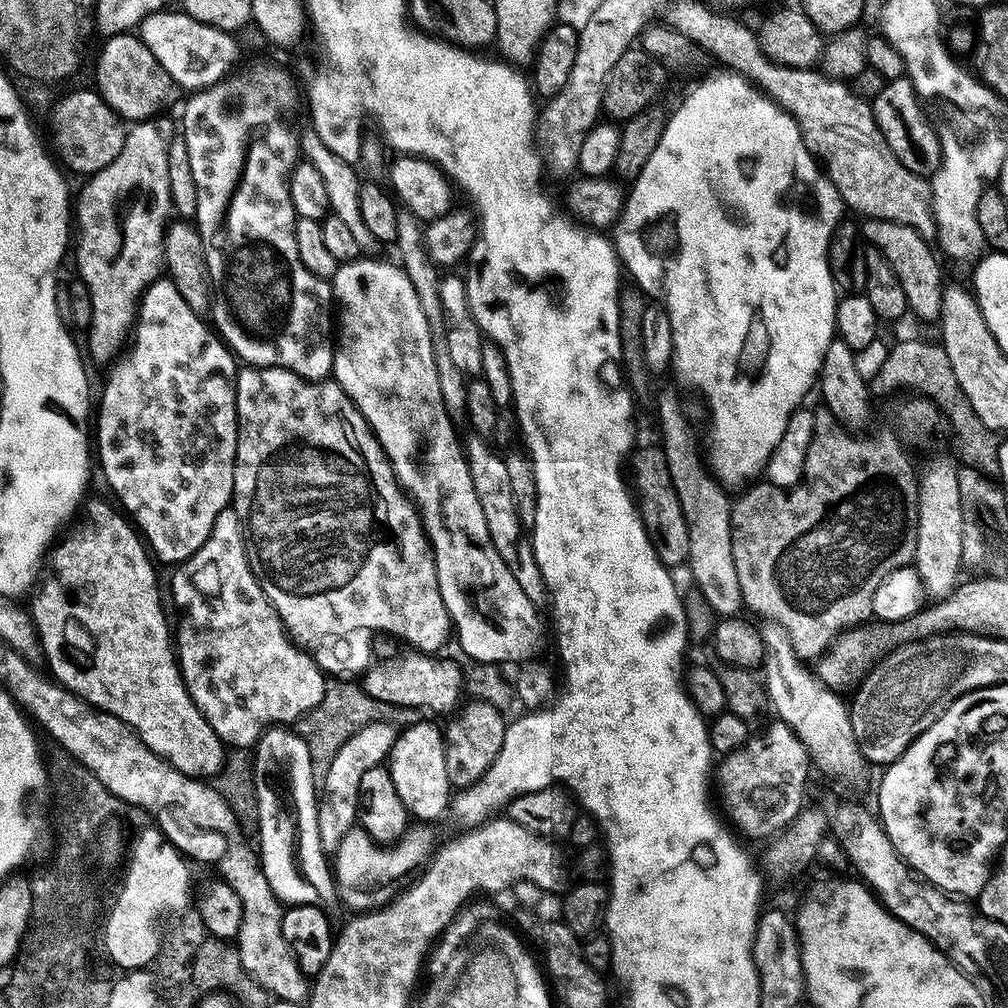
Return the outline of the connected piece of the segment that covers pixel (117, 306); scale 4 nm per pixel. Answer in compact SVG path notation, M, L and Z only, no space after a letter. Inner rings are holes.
M159 114L157 116L151 116L150 119L148 120L137 120L135 123L131 125L126 131L126 142L122 142L122 150L118 154L118 158L114 158L114 162L110 162L110 166L106 166L102 170L98 170L97 172L91 173L87 177L88 180L84 184L84 189L81 190L80 192L80 201L77 202L75 201L74 204L74 220L76 223L76 220L78 223L80 223L80 245L77 246L76 248L76 268L78 271L80 271L80 276L79 279L82 281L82 283L87 286L88 288L88 293L90 294L90 306L92 307L92 323L88 325L86 329L86 335L88 335L88 352L87 355L91 357L90 355L93 356L93 358L98 361L98 362L112 362L117 359L121 355L122 349L125 347L126 341L129 339L130 336L130 331L133 329L134 323L136 321L136 314L140 306L140 298L141 295L144 291L145 288L148 288L149 286L152 285L156 280L161 279L162 276L162 269L164 268L164 230L166 227L166 223L169 221L170 215L168 216L168 212L171 213L173 211L173 206L172 206L172 195L170 194L170 173L168 171L168 168L166 167L166 162L168 161L168 151L170 150L170 142L172 141L172 137L177 135L178 132L178 124L176 121L176 124L174 121L171 120L170 117L168 117L168 114Z

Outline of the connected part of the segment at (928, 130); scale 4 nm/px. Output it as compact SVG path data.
M907 75L887 81L881 93L870 103L878 130L882 130L882 138L886 138L886 146L890 146L890 150L894 150L894 158L898 158L898 162L902 162L902 166L906 166L906 170L925 178L932 177L940 168L938 134Z

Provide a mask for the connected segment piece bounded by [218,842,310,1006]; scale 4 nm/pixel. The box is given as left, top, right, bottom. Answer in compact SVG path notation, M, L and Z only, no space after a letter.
M229 843L218 869L219 879L228 884L242 902L242 926L234 942L246 974L264 988L269 997L285 1000L293 1006L303 1005L310 996L310 980L282 934L285 905L274 894L274 890L270 890L270 882L266 882L266 874L260 869L253 845L251 848L248 844Z

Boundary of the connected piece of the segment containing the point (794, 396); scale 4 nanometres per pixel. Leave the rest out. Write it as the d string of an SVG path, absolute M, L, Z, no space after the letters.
M719 70L719 71L720 71L720 72L716 72L716 73L714 73L714 74L713 74L713 76L708 76L708 77L706 77L706 78L705 78L705 80L704 80L704 81L702 81L702 82L701 82L701 84L700 84L700 85L698 85L698 86L697 86L697 88L696 88L696 89L694 89L694 90L693 90L693 92L692 92L692 93L690 93L690 94L689 94L689 96L688 96L688 97L686 97L686 98L685 98L685 100L684 100L684 101L682 101L682 102L681 102L681 104L680 104L680 105L678 105L678 106L677 106L677 108L676 108L676 109L675 109L675 108L674 108L674 107L673 107L673 108L672 108L672 109L671 109L671 112L670 112L670 115L669 115L669 118L668 118L668 125L667 125L667 126L666 126L666 130L662 130L662 139L660 139L660 140L659 140L659 141L658 141L658 146L657 146L657 148L655 148L655 149L654 149L654 155L652 155L652 157L651 157L651 158L650 158L650 162L646 162L646 166L642 166L642 170L641 170L641 171L640 171L640 172L639 172L639 173L638 173L638 175L636 175L636 179L635 179L635 180L633 180L633 181L631 181L631 184L630 184L630 187L629 187L629 188L628 188L628 189L627 189L627 192L626 192L626 199L625 199L625 202L624 202L624 210L623 210L623 212L622 212L622 214L621 214L621 215L620 215L620 221L619 221L619 222L618 222L618 223L616 223L616 225L615 225L615 226L614 226L614 233L615 233L615 232L616 232L616 236L615 236L615 235L614 235L614 247L615 247L615 250L616 250L616 255L617 255L617 256L619 256L619 257L620 257L620 263L621 263L621 265L622 265L622 268L623 268L623 271L624 271L624 272L625 272L625 273L627 273L627 275L628 275L628 272L629 272L629 274L630 274L630 275L632 275L632 276L633 276L633 278L634 278L634 279L636 279L636 284L637 284L637 286L638 286L638 287L640 287L640 288L641 288L641 290L642 290L642 291L644 291L644 292L645 292L645 294L646 294L646 295L648 295L648 296L652 296L652 297L648 297L648 298L651 298L651 299L652 299L652 300L653 300L653 301L655 301L655 303L658 303L658 304L661 304L661 306L663 306L663 308L665 308L665 309L666 309L666 311L668 311L668 313L669 313L669 314L670 314L670 326L671 326L671 328L673 328L673 330L674 330L674 354L673 354L673 355L672 355L672 362L671 362L671 367L672 367L672 368L673 368L673 369L674 369L674 372L675 372L675 368L676 368L676 372L677 372L677 374L678 374L678 375L680 375L680 376L681 376L681 378L682 378L682 379L684 379L684 380L685 380L685 382L686 382L686 383L688 383L688 384L693 384L693 386L694 386L694 387L696 387L696 388L697 388L697 390L698 390L698 391L700 391L700 392L701 392L701 394L702 394L702 395L704 395L704 396L705 396L705 398L706 398L706 399L708 399L708 408L709 408L709 410L710 410L710 411L712 411L712 424L713 424L713 426L714 426L714 427L716 427L716 429L714 429L714 430L713 430L713 432L712 432L712 449L710 449L710 450L709 450L709 452L708 452L708 449L707 449L707 452L706 452L706 460L707 460L707 463L708 463L708 464L709 464L709 465L710 465L710 468L711 468L711 471L712 471L712 472L713 472L713 473L714 473L714 475L715 475L715 477L716 477L716 479L717 479L717 480L719 480L719 481L721 481L721 482L723 482L723 483L724 483L724 484L725 484L725 485L728 485L728 486L731 486L731 484L740 484L740 483L741 483L741 484L740 484L740 485L743 485L743 484L744 484L744 483L745 483L745 482L748 482L748 481L751 481L751 480L752 480L752 479L753 479L753 478L756 478L756 477L752 477L752 478L751 478L751 476L756 476L756 475L758 475L758 474L759 474L759 472L760 472L760 475L761 475L761 472L762 472L762 471L763 471L763 470L764 470L764 469L765 469L765 466L766 466L766 463L767 463L767 460L768 460L768 459L769 459L769 457L771 457L771 456L772 456L772 452L773 452L773 451L774 451L774 450L775 450L775 448L776 448L776 447L777 447L777 446L778 446L778 442L780 442L780 441L781 441L781 440L782 440L782 434L784 434L784 433L785 433L785 432L786 432L786 426L787 426L787 425L788 425L788 422L789 422L789 420L790 420L790 418L791 418L791 417L792 417L792 415L794 415L794 413L795 413L795 412L796 412L796 410L797 410L797 407L798 407L798 402L800 402L800 401L796 401L796 400L800 400L800 399L802 399L802 398L803 398L803 396L804 396L804 392L808 392L808 391L810 391L810 390L812 390L812 391L813 391L813 388L814 388L814 378L816 378L816 377L817 377L817 376L818 376L818 375L819 375L819 374L820 374L820 361L821 361L821 355L822 355L822 353L824 353L824 352L825 352L825 350L827 350L827 346L828 346L828 344L829 344L829 342L831 342L831 341L832 341L832 340L833 340L833 338L834 338L834 337L835 337L835 336L836 336L836 335L837 335L837 331L836 331L836 302L837 302L837 299L838 299L838 289L837 289L837 286L836 286L836 283L835 283L835 282L834 282L834 278L833 278L833 277L832 277L832 275L831 275L831 274L830 274L830 266L829 266L829 265L828 265L828 243L829 243L829 242L830 242L830 238L831 238L831 237L832 237L832 235L833 235L833 234L834 234L834 230L835 230L835 229L836 229L836 226L837 226L837 224L839 224L839 223L841 223L841 220L842 220L842 217L843 217L843 216L840 216L840 215L842 215L842 214L843 214L843 212L846 212L846 205L845 205L845 203L844 203L844 201L843 201L843 200L841 200L841 198L840 198L840 195L839 195L839 194L838 194L838 190L837 190L837 189L836 189L836 188L835 188L835 186L833 186L833 184L832 184L832 183L830 183L830 182L829 182L829 181L828 181L828 178L827 178L827 175L825 175L825 173L824 173L824 172L823 172L823 171L822 171L822 168L821 168L821 165L820 165L820 164L819 164L819 163L818 163L818 161L817 161L817 159L816 159L816 157L815 157L815 156L813 156L813 155L812 155L812 152L811 152L811 151L810 151L810 149L808 149L808 148L807 148L807 147L806 147L806 146L805 146L805 144L804 144L804 139L803 139L803 138L802 138L802 134L801 134L801 133L800 133L800 127L799 127L799 126L798 126L798 125L796 125L796 120L795 120L795 119L794 119L794 117L793 117L793 116L792 116L792 115L790 115L790 114L789 114L789 112L788 112L788 111L786 111L786 109L784 109L784 108L782 108L782 107L780 107L780 105L779 105L779 104L777 104L777 103L776 103L776 101L774 101L774 100L771 100L771 98L770 98L770 97L768 97L768 96L766 96L766 95L764 95L764 93L763 93L763 92L761 92L761 91L760 91L760 89L759 89L759 88L757 88L757 87L756 87L756 85L754 85L754 84L751 84L751 82L750 82L750 81L748 81L748 80L746 80L746 79L744 79L744 77L742 77L742 76L740 76L740 75L738 75L738 73L737 73L737 72L734 72L734 71L731 71L731 70Z

